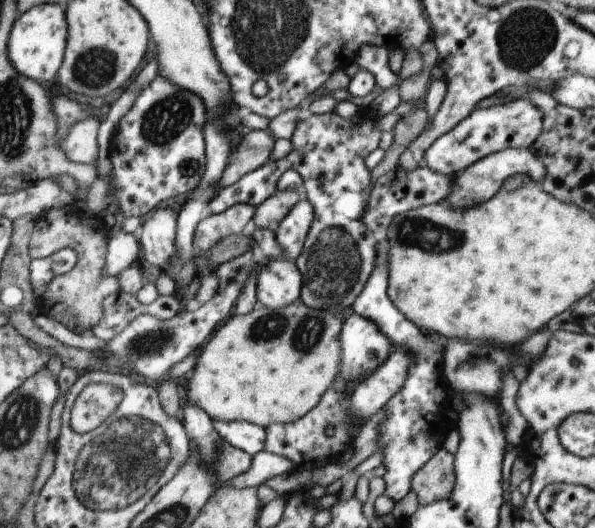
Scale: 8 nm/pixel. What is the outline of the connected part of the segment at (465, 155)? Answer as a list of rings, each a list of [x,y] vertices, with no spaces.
[[[515,99],[483,109],[473,109],[467,117],[458,122],[449,132],[439,136],[425,150],[422,164],[437,174],[456,176],[480,158],[487,157],[488,154],[508,148],[527,150],[543,132],[543,118],[542,111],[528,99]]]

